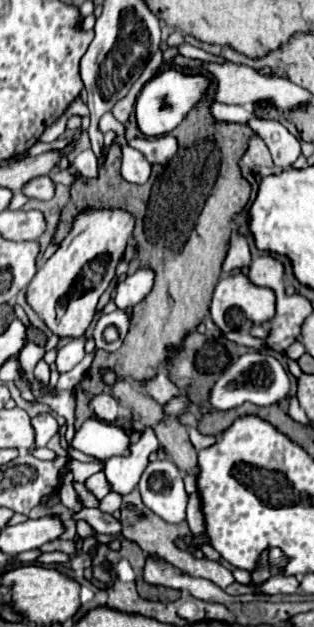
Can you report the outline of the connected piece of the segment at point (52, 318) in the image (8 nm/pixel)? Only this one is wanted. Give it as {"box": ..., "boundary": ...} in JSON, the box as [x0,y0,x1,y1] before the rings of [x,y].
{"box":[27,208,135,338],"boundary":[[[85,208],[73,220],[69,234],[59,244],[57,252],[37,270],[27,288],[27,302],[53,334],[79,338],[87,332],[97,302],[115,278],[117,264],[123,260],[129,238],[133,236],[135,218],[119,208]]]}

